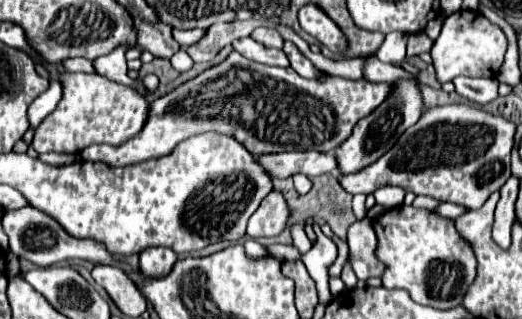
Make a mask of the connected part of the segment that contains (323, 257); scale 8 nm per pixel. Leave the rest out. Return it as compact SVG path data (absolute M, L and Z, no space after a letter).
M314 223L312 228L317 236L316 243L312 246L309 253L301 253L301 261L309 269L312 279L316 283L319 303L329 303L333 299L329 291L329 275L327 267L335 261L337 257L337 247L331 239L327 239L320 229L318 223Z

